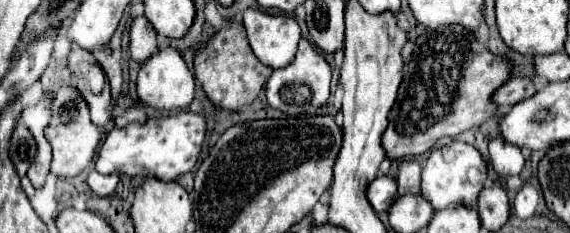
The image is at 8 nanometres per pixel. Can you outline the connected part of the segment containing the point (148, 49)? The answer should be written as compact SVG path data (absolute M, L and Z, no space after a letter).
M137 16L131 22L129 30L129 52L131 58L137 62L145 62L157 50L155 42L155 28L151 28L145 16Z

